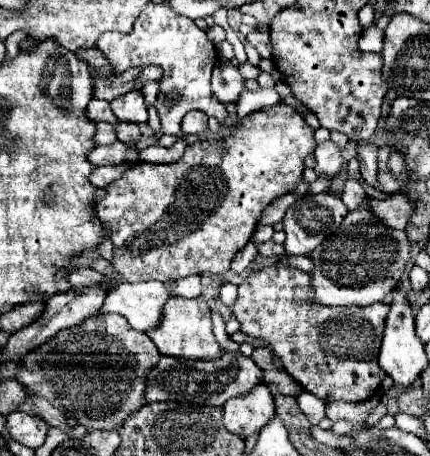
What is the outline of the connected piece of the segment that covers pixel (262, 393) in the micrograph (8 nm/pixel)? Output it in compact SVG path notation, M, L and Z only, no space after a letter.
M258 383L242 397L228 399L224 405L224 427L242 435L242 439L258 433L274 417L274 397L266 383Z

